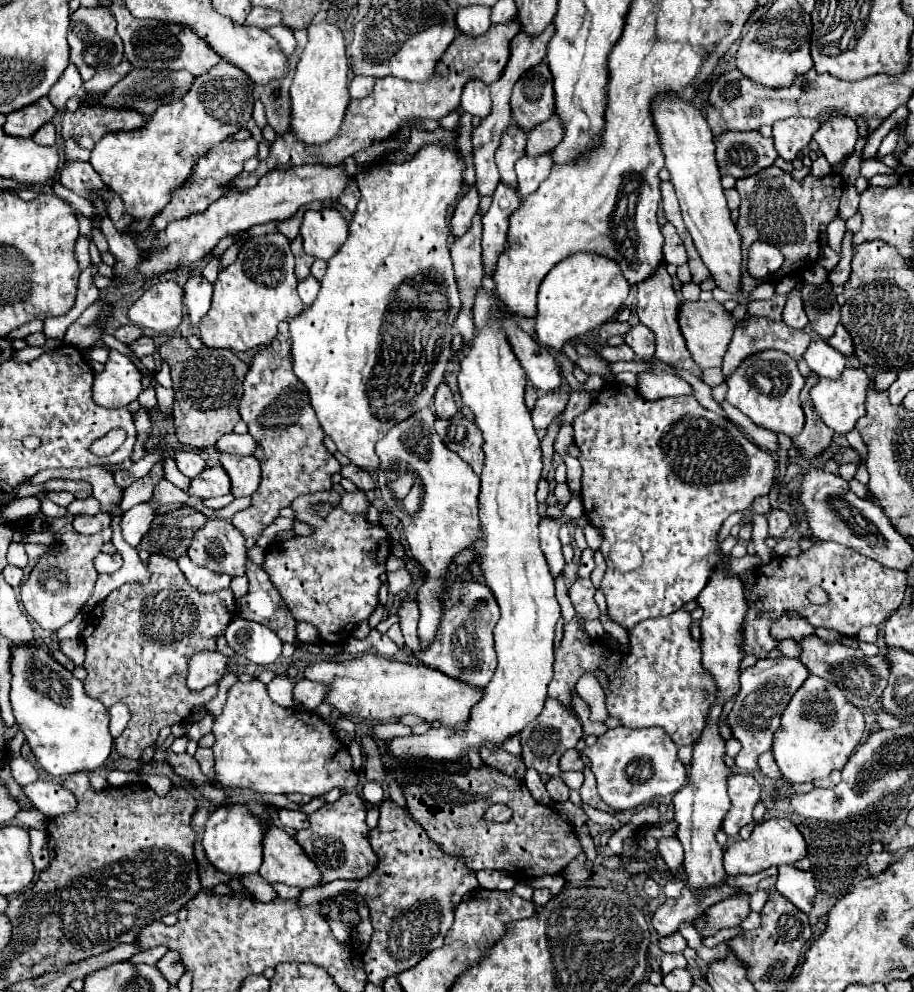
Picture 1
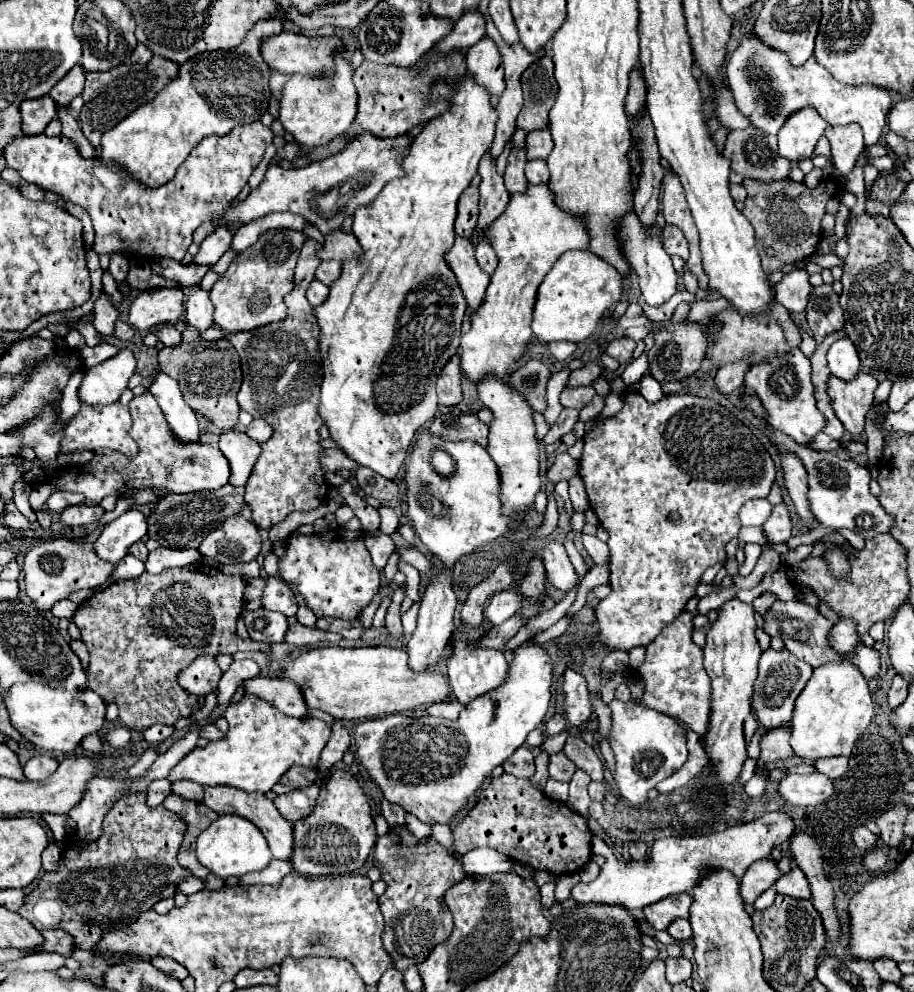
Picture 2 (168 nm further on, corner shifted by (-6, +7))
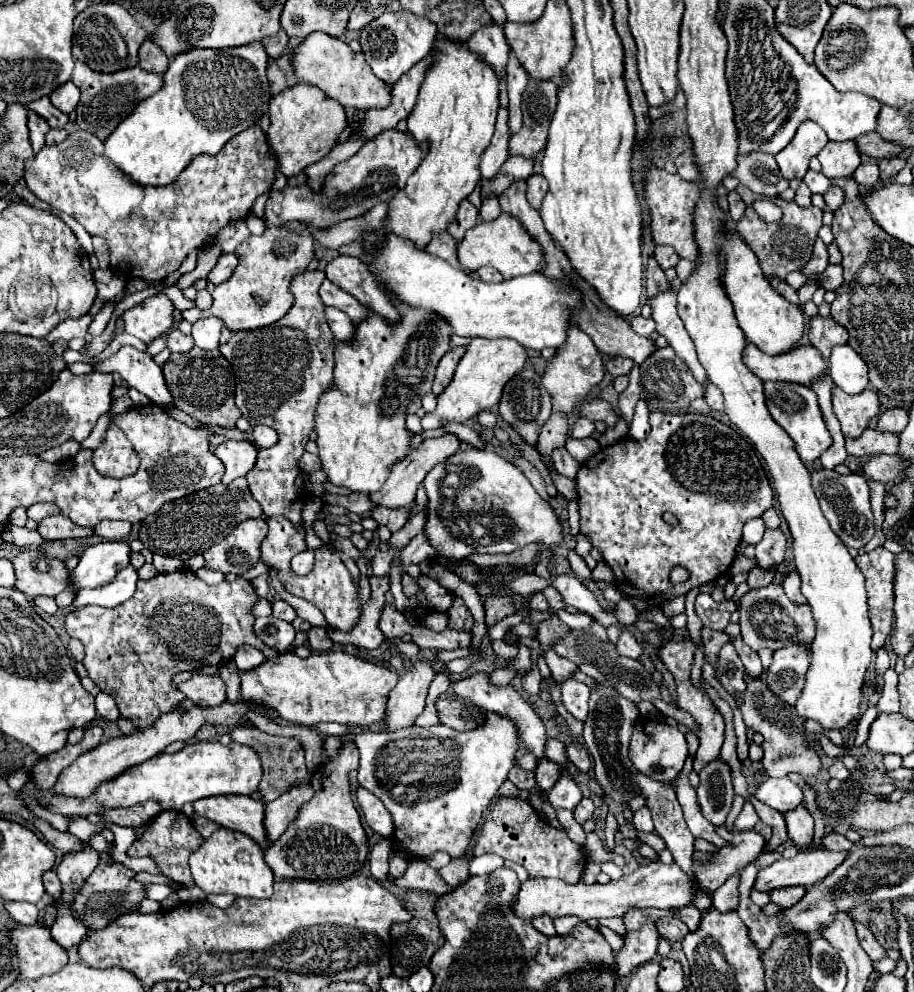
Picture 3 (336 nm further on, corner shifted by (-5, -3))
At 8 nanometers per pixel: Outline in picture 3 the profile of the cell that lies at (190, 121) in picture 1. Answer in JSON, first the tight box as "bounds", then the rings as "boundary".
{"bounds":[105,42,271,186],"boundary":[[[251,42],[231,50],[195,48],[177,54],[169,60],[169,66],[163,74],[163,88],[151,98],[139,102],[139,106],[115,128],[115,134],[105,140],[107,158],[143,186],[165,186],[169,182],[175,182],[181,170],[195,156],[217,154],[229,138],[233,138],[247,126],[257,124],[259,118],[267,112],[271,94],[265,68],[267,54],[259,42]]]}

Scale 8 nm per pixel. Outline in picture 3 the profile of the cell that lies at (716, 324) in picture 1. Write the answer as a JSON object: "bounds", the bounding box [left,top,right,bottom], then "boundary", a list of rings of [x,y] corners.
{"bounds":[745,344,827,388],"boundary":[[[747,344],[745,364],[761,380],[795,382],[809,388],[815,380],[827,376],[827,362],[813,346],[797,346],[783,356],[767,356],[755,344]]]}

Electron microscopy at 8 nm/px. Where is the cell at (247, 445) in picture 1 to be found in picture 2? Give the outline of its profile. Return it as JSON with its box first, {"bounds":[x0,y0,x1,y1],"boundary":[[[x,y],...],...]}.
{"bounds":[244,420,272,442],"boundary":[[[252,420],[250,426],[244,430],[252,440],[256,442],[266,442],[272,436],[272,426],[266,420]]]}

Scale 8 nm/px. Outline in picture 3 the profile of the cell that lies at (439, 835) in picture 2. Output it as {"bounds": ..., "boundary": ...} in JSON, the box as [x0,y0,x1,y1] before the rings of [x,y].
{"bounds":[437,856,471,888],"boundary":[[[461,856],[461,858],[453,858],[447,866],[439,868],[437,870],[439,876],[453,888],[461,886],[471,874],[469,874],[469,868],[467,868],[467,856]]]}

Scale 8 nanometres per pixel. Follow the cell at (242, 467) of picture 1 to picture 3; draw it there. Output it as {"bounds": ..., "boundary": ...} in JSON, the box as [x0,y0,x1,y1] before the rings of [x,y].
{"bounds":[215,440,257,484],"boundary":[[[225,440],[215,448],[215,456],[219,456],[225,464],[225,474],[221,482],[229,484],[235,478],[245,476],[255,466],[257,448],[251,446],[247,440]]]}

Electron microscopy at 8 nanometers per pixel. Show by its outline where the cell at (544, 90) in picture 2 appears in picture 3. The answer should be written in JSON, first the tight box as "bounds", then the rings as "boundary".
{"bounds":[509,80,557,158],"boundary":[[[529,80],[523,94],[523,126],[509,140],[509,154],[535,158],[547,144],[547,130],[557,106],[555,82]]]}

